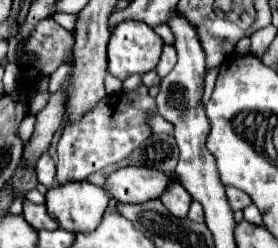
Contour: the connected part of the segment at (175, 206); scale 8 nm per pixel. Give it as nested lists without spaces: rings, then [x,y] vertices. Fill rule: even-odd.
[[[171,182],[169,190],[165,190],[165,194],[161,194],[159,200],[165,204],[165,208],[171,214],[175,214],[179,218],[185,218],[189,212],[191,196],[189,196],[189,192],[185,192],[185,188],[179,182]]]

